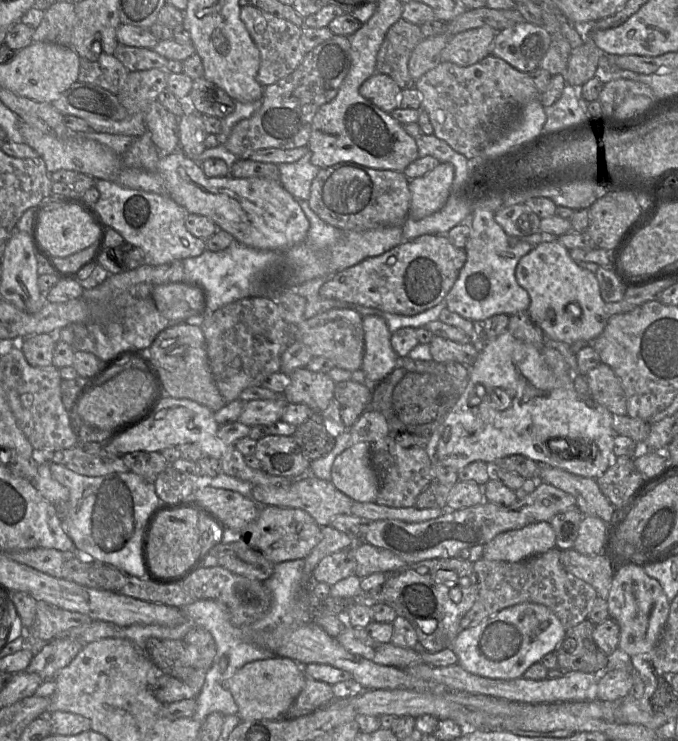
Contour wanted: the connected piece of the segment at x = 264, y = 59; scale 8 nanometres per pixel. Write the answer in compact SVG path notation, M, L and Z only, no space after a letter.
M256 6L241 7L240 19L259 50L260 65L256 79L263 87L276 83L300 65L305 56L300 48L301 27L267 13Z

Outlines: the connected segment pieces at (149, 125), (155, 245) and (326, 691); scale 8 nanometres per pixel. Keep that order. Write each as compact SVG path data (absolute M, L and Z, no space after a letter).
M158 100L151 103L145 115L145 125L155 146L162 154L179 149L179 118Z
M103 179L95 181L100 192L100 198L94 204L97 212L110 228L143 252L147 265L197 257L206 250L206 240L194 236L185 226L188 212L168 195L132 189Z
M306 678L303 689L282 718L296 719L309 715L327 706L334 700L335 698L331 685Z

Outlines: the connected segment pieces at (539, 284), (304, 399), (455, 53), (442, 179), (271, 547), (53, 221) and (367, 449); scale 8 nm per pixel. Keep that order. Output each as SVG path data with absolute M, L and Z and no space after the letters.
M546 238L543 242L523 256L516 266L516 279L530 298L528 313L547 340L554 340L571 345L577 341L592 342L605 329L608 318L606 303L603 301L595 273L581 268L570 257L570 251L557 239Z
M306 367L298 368L289 374L290 383L285 388L283 396L287 403L302 403L309 406L312 412L323 412L334 398L336 383L327 373L313 372Z
M490 26L469 29L454 35L442 50L442 61L471 66L489 54L496 31Z
M444 162L439 163L427 174L410 180L409 217L413 220L421 220L439 211L450 196L454 176L454 166Z
M261 506L258 517L237 537L259 550L274 565L305 559L321 539L322 527L307 512L297 508Z
M78 206L45 212L38 227L38 240L55 257L66 257L95 245L100 230L88 213Z
M361 442L339 454L330 480L355 502L376 502L380 478L372 464L372 445Z

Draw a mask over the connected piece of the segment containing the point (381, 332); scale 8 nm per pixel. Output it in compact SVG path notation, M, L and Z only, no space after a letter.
M375 315L363 317L365 354L362 369L368 384L385 379L396 367L398 354L391 346L391 335L384 318Z

